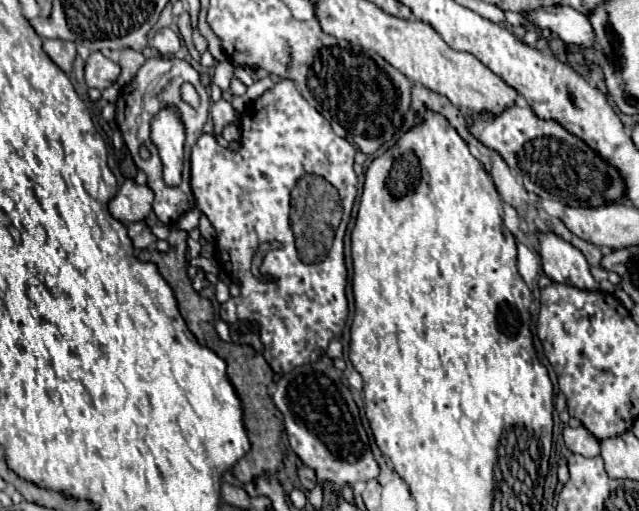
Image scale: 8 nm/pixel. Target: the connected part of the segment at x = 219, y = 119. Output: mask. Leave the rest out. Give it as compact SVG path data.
M225 99L213 103L213 107L211 107L211 117L213 117L213 123L215 123L215 133L217 133L217 135L221 133L221 129L223 129L225 125L239 121L237 111L235 111L233 105L231 105L229 101L225 101Z

